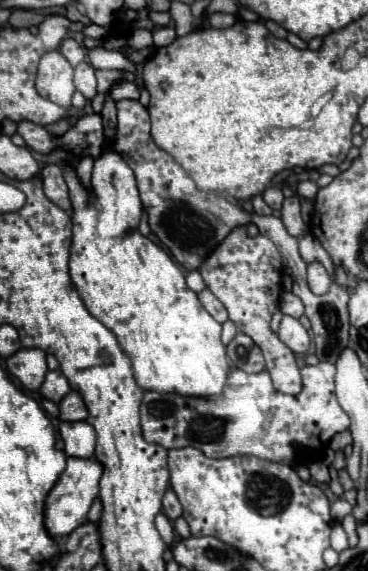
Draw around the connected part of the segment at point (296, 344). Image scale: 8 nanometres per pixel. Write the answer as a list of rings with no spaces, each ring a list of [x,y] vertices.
[[[284,315],[282,323],[280,323],[280,331],[278,331],[280,341],[290,347],[294,353],[304,355],[310,349],[310,335],[308,331],[300,325],[298,319]]]

